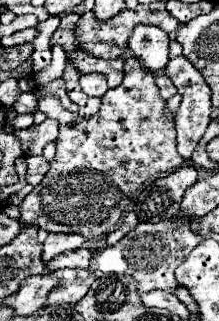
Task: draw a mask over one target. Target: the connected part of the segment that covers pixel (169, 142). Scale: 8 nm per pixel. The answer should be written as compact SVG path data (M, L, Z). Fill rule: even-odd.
M129 57L125 61L123 83L103 95L101 109L91 119L83 119L77 113L67 111L55 95L43 95L39 99L39 111L59 121L59 137L55 141L57 153L51 159L51 169L21 203L21 223L25 225L37 225L45 231L55 233L81 233L87 239L101 237L121 223L123 213L141 183L153 175L167 171L171 173L185 163L183 159L179 161L173 115L165 113L165 101L155 85L155 73L147 71L135 57Z

